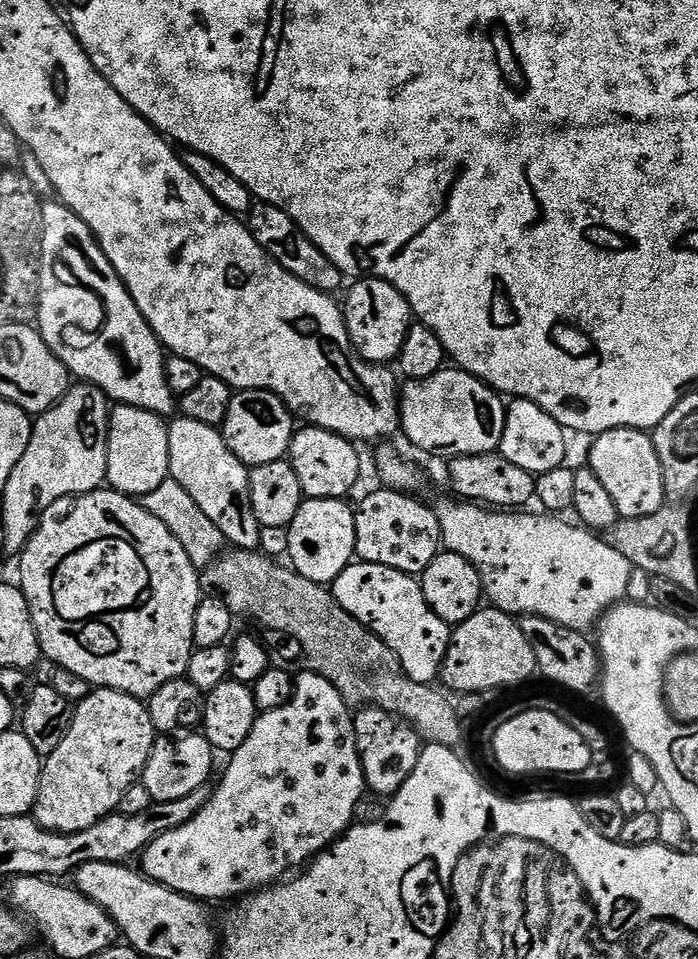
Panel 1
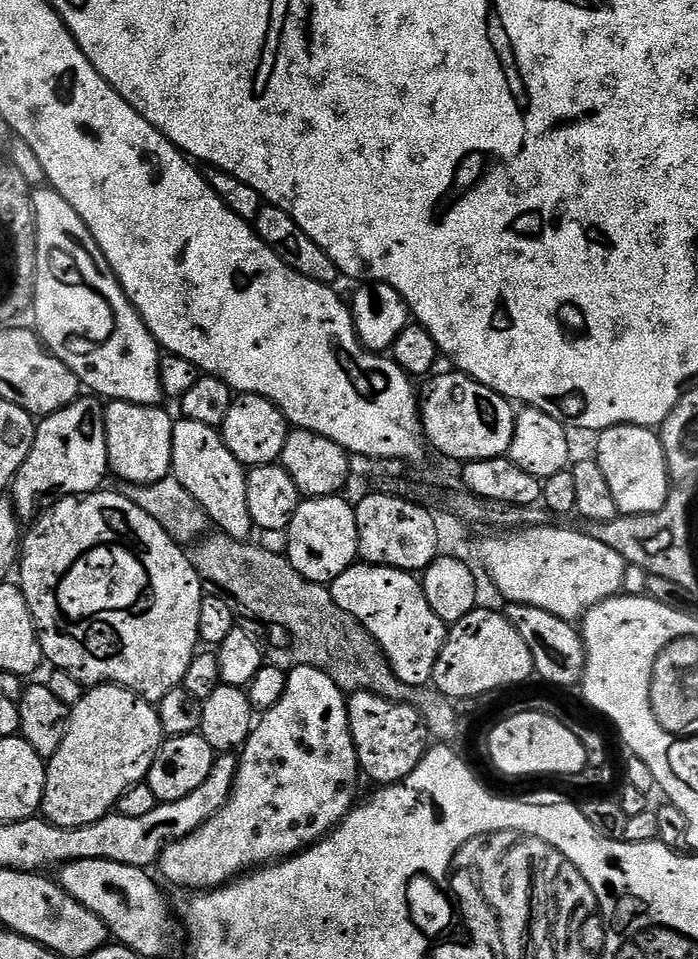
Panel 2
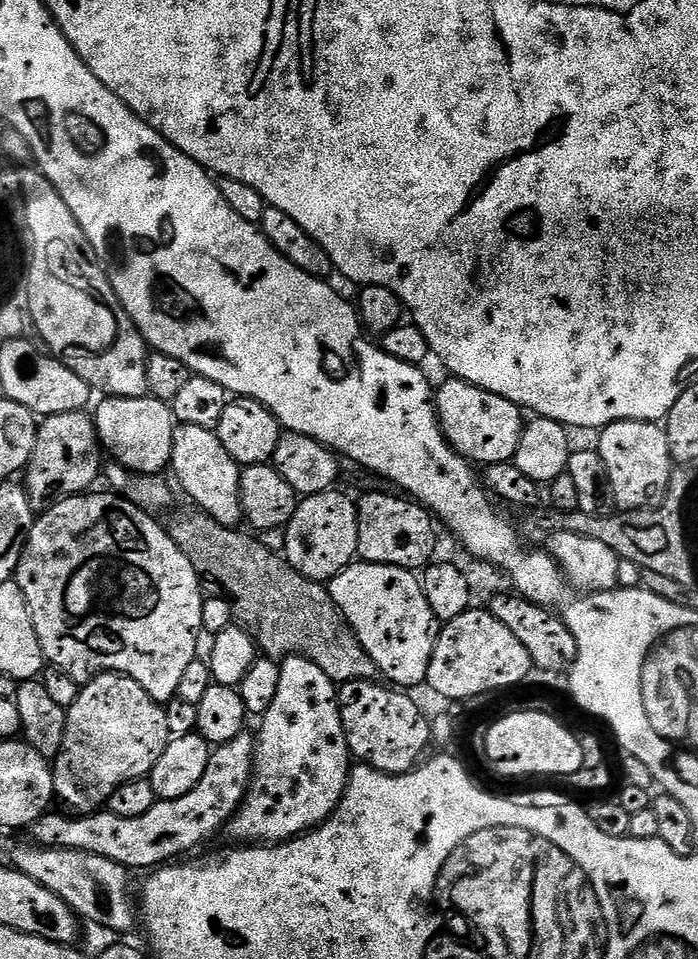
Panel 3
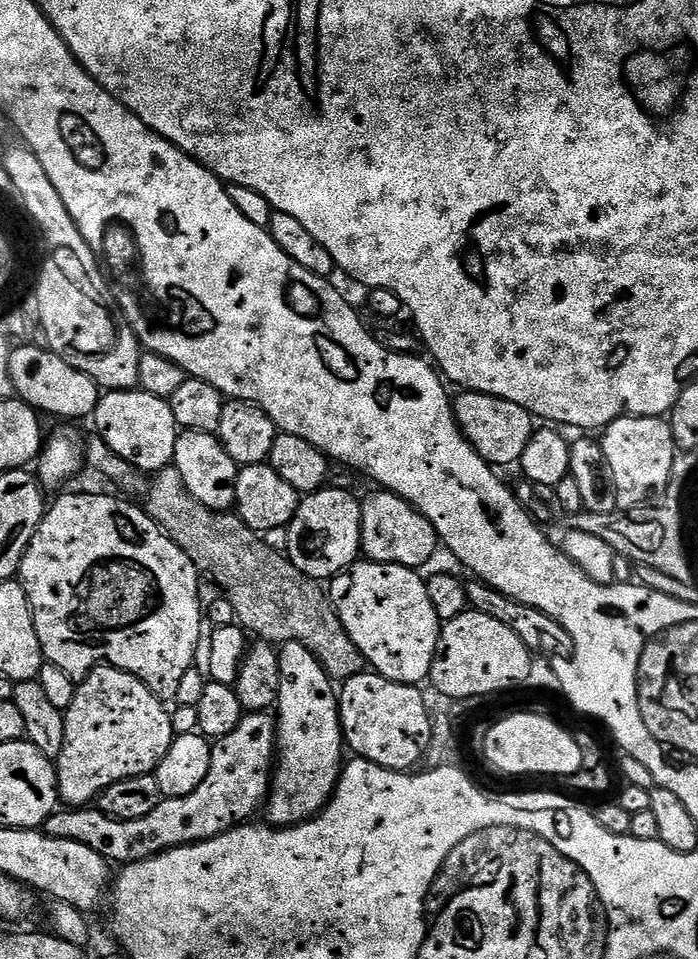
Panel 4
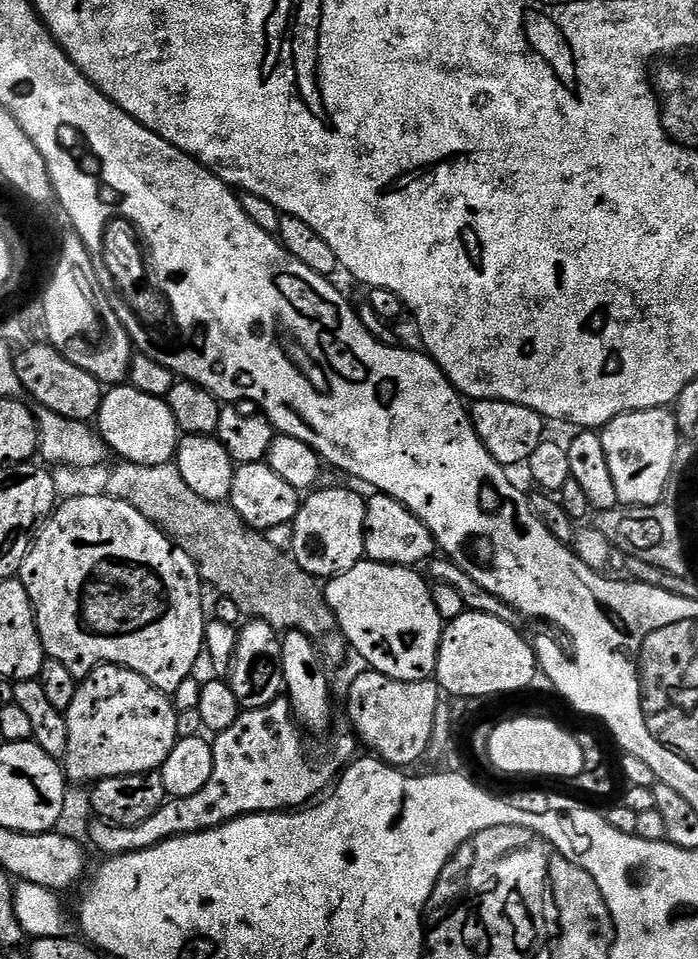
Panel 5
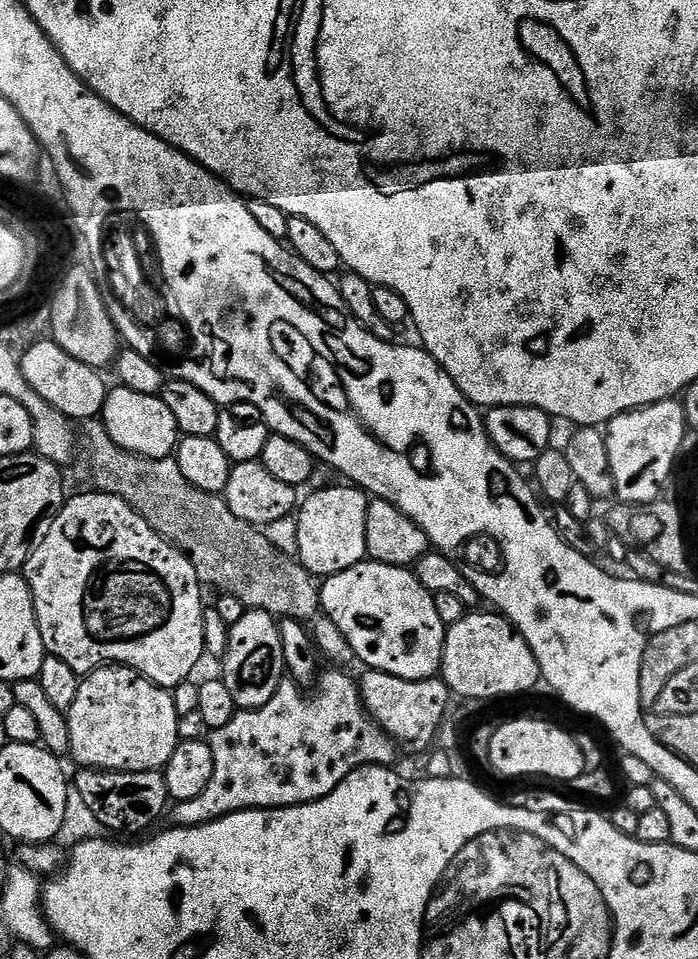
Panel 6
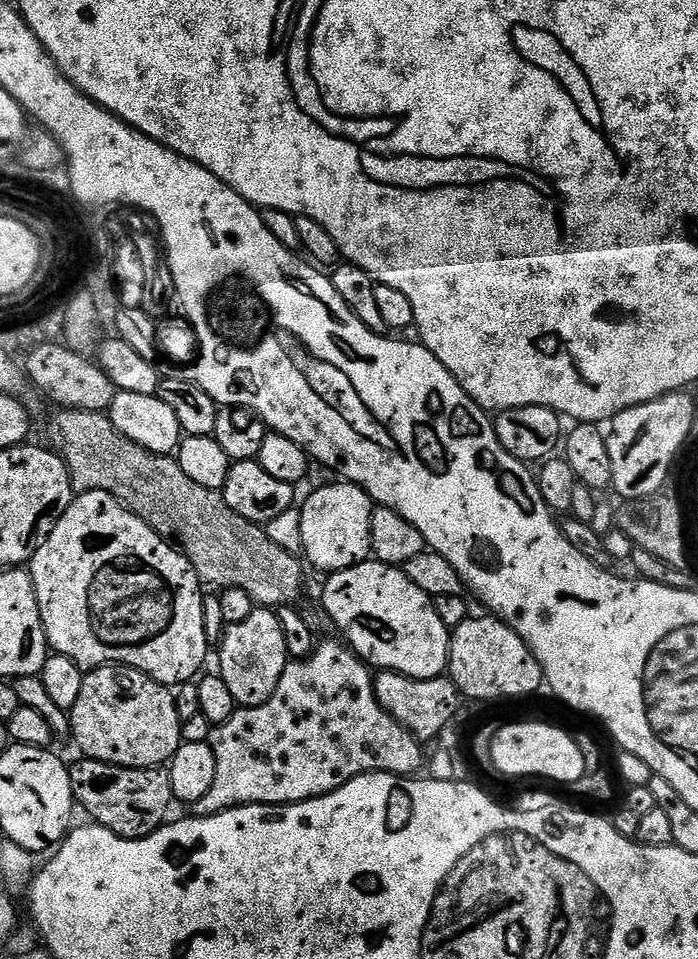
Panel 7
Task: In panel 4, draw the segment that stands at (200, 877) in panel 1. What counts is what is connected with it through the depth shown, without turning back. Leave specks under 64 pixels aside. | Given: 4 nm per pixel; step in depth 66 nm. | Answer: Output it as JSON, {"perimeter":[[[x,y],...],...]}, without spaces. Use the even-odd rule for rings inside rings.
{"perimeter":[[[286,644],[280,653],[280,693],[274,705],[276,735],[278,737],[278,759],[274,764],[272,786],[268,789],[268,798],[262,808],[262,816],[271,827],[292,828],[312,819],[323,810],[336,783],[340,781],[342,765],[345,763],[346,745],[344,732],[340,728],[340,701],[338,688],[327,670],[320,665],[318,658],[301,644]]]}

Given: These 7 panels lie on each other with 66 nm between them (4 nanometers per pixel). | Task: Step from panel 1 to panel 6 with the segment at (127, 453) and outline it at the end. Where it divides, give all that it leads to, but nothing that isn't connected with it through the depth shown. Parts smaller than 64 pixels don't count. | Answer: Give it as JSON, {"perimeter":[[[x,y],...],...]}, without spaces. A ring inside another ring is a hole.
{"perimeter":[[[123,386],[113,387],[109,391],[102,413],[102,427],[114,443],[122,446],[122,450],[155,460],[169,459],[182,439],[178,422],[174,422],[174,414],[170,414],[164,400],[159,396],[138,394],[138,390]]]}

